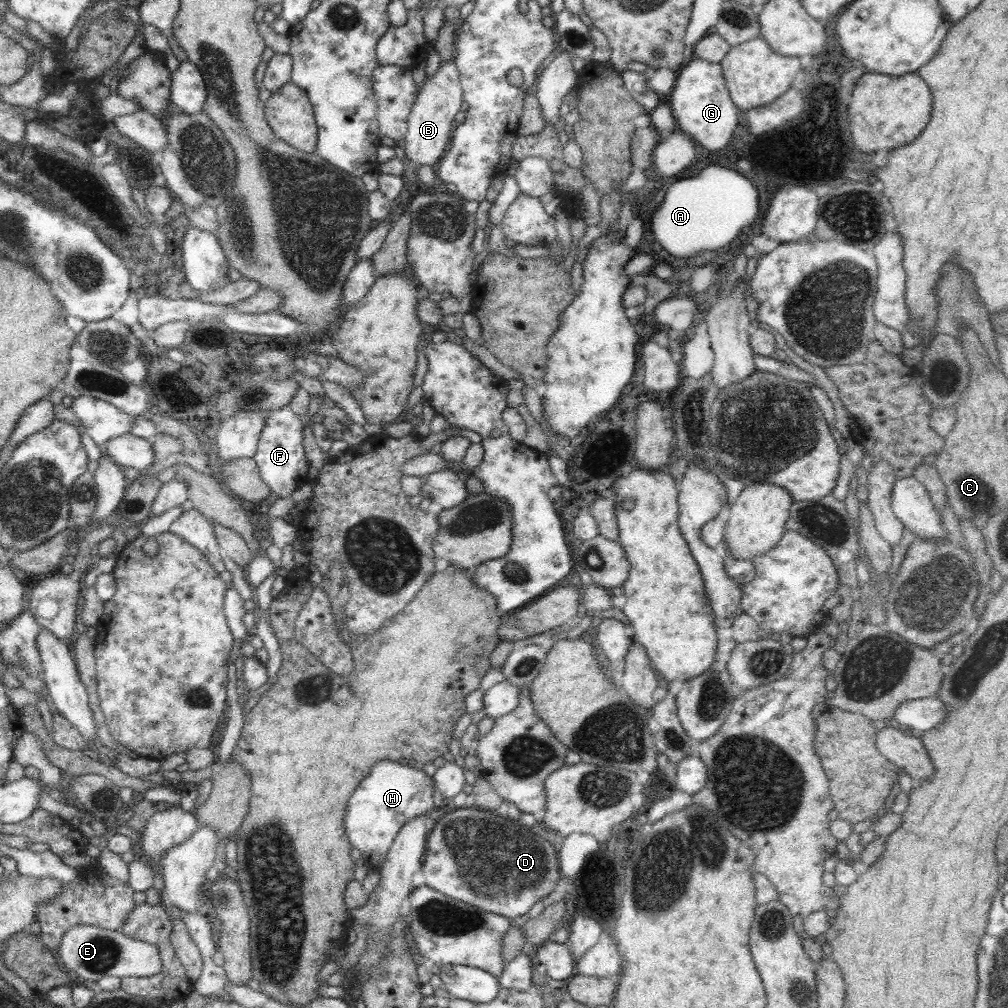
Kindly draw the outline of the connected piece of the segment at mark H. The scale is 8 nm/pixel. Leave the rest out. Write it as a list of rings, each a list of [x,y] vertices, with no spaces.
[[[380,760],[370,769],[370,774],[352,794],[346,816],[344,829],[352,848],[362,853],[361,859],[368,869],[379,870],[394,839],[404,824],[420,815],[430,815],[434,809],[433,777],[429,777],[418,766],[410,767],[404,761]]]

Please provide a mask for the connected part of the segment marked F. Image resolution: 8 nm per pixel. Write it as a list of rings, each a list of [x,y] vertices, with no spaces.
[[[287,406],[280,410],[268,411],[266,424],[259,434],[257,451],[253,459],[259,468],[261,479],[268,485],[272,495],[278,496],[280,499],[290,498],[296,489],[311,481],[303,431],[302,420]]]

